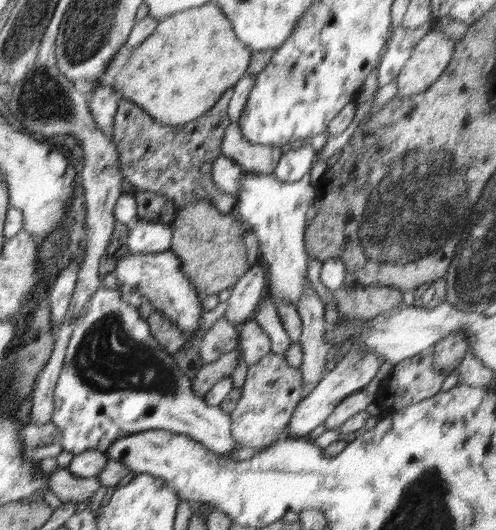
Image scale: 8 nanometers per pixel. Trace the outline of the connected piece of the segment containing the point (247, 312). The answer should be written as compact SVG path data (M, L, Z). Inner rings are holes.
M255 264L231 287L224 318L238 326L252 319L253 313L267 291L264 267Z

